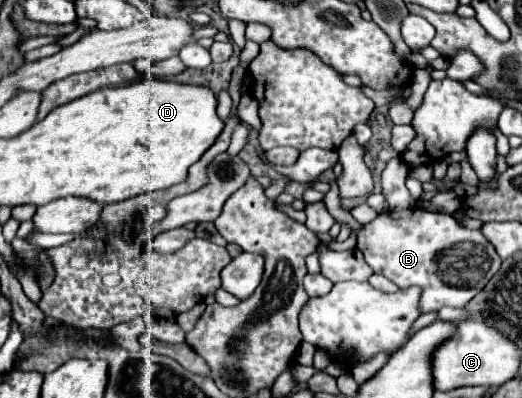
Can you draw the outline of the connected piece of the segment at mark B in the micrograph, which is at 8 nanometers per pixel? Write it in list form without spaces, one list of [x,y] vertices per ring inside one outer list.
[[[422,207],[384,211],[358,233],[358,249],[374,273],[384,275],[400,289],[422,287],[422,313],[442,307],[464,307],[500,269],[494,245],[480,229],[468,229],[450,215],[428,213]]]

